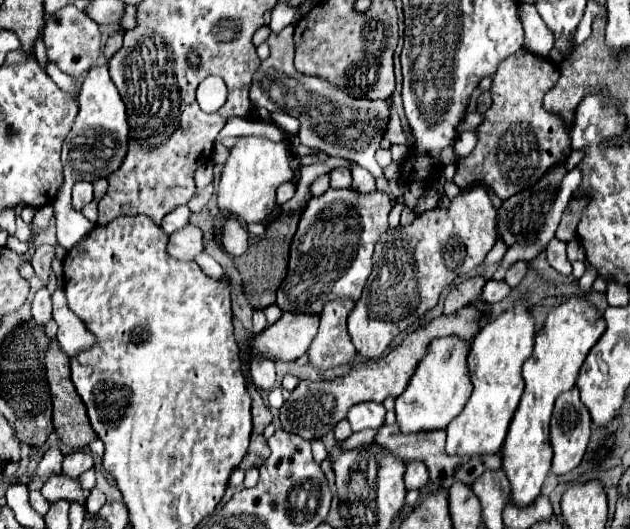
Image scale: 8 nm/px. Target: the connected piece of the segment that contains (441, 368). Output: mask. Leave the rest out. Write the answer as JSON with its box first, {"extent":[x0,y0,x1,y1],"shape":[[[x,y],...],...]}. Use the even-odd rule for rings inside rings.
{"extent":[395,337,473,433],"shape":[[[459,337],[433,339],[429,343],[427,355],[419,361],[407,389],[397,397],[395,413],[403,433],[445,429],[447,423],[463,411],[473,387],[471,375],[467,371],[467,355],[471,351],[471,341]]]}

